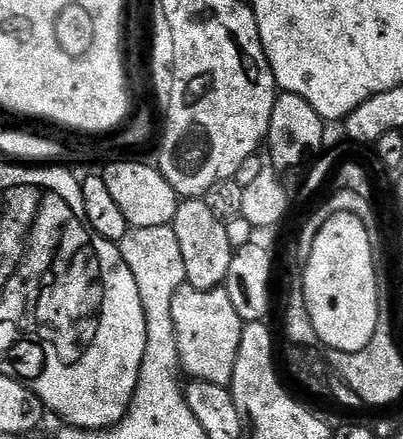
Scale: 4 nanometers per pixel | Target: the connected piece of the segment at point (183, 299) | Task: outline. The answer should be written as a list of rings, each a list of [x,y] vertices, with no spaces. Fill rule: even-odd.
[[[190,283],[183,284],[172,298],[172,320],[178,336],[181,371],[204,384],[229,385],[246,324],[232,305],[231,296],[226,290],[219,287],[198,291]]]

